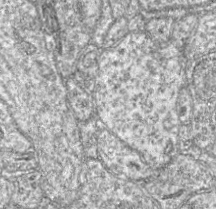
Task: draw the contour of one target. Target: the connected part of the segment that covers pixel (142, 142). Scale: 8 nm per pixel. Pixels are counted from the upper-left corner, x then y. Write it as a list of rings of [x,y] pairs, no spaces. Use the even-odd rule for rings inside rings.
[[[128,32],[115,46],[102,49],[94,91],[95,116],[102,128],[109,130],[122,142],[137,151],[154,169],[161,170],[181,153],[178,132],[181,126],[177,112],[180,90],[185,87],[186,58],[183,48],[172,41],[158,42],[146,32]]]

